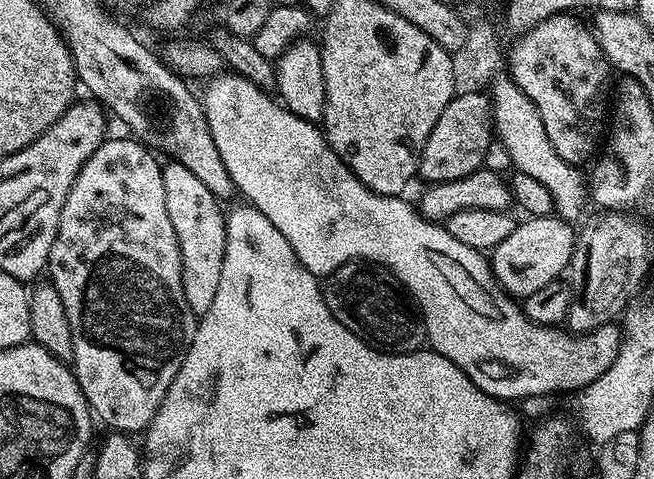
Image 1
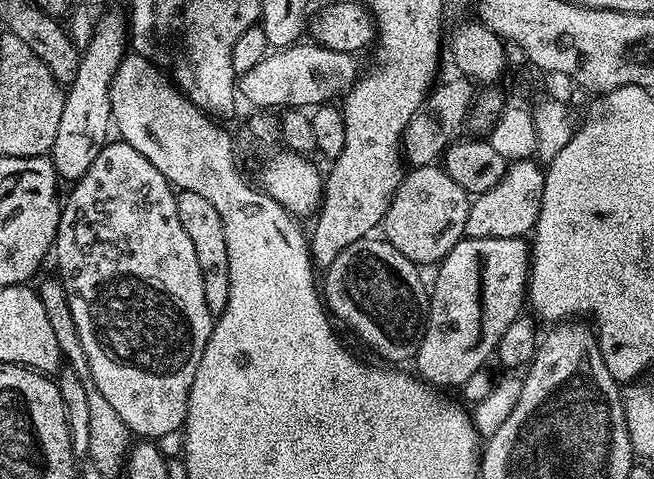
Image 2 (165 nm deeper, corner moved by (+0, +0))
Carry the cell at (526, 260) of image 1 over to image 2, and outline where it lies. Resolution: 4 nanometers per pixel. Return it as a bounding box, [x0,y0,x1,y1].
[414,239,529,390]

